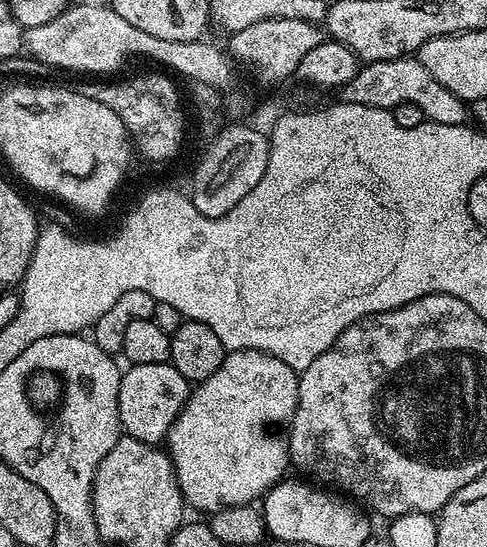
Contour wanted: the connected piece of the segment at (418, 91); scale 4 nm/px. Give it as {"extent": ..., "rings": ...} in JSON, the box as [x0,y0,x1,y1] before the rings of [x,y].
{"extent":[339,57,471,125],"rings":[[[416,57],[392,59],[391,61],[375,61],[358,66],[355,77],[340,88],[339,99],[342,103],[354,103],[355,105],[371,105],[372,107],[384,107],[392,109],[410,103],[415,105],[422,116],[430,123],[442,123],[443,125],[462,125],[470,118],[471,111],[466,100],[455,97],[451,89],[439,85],[427,69]]]}

